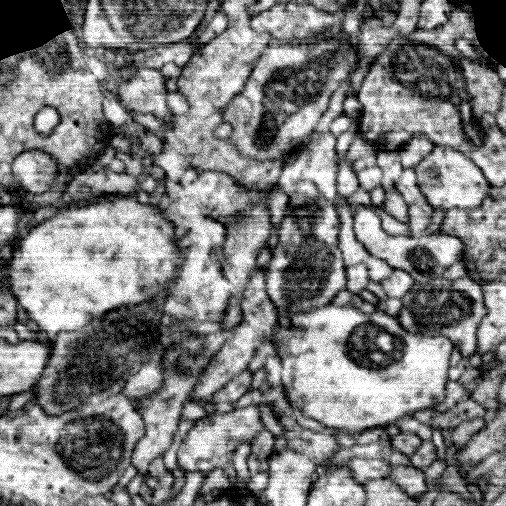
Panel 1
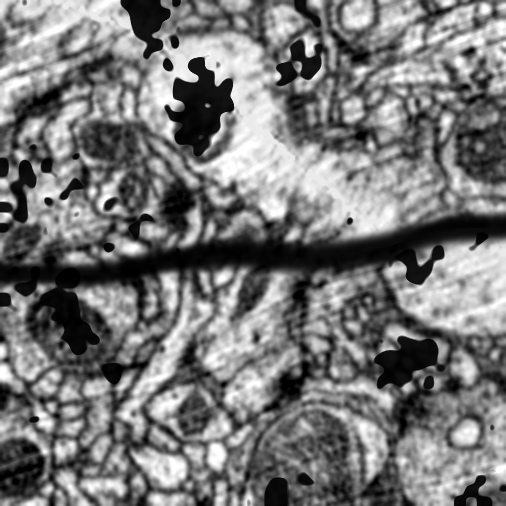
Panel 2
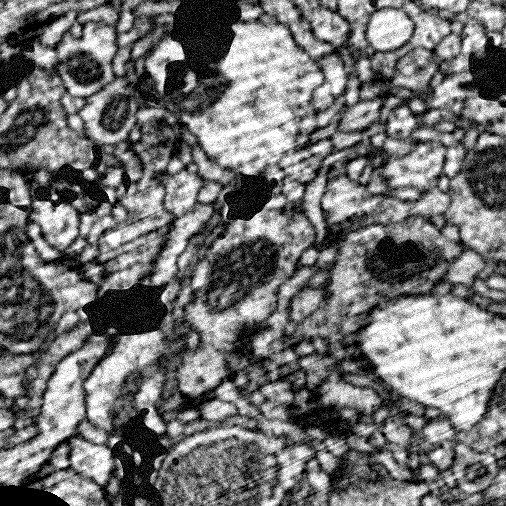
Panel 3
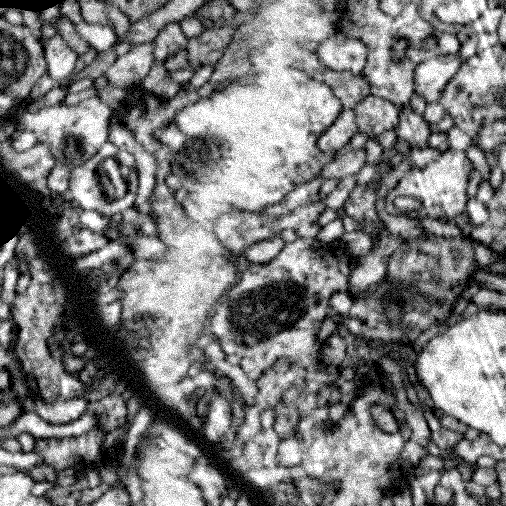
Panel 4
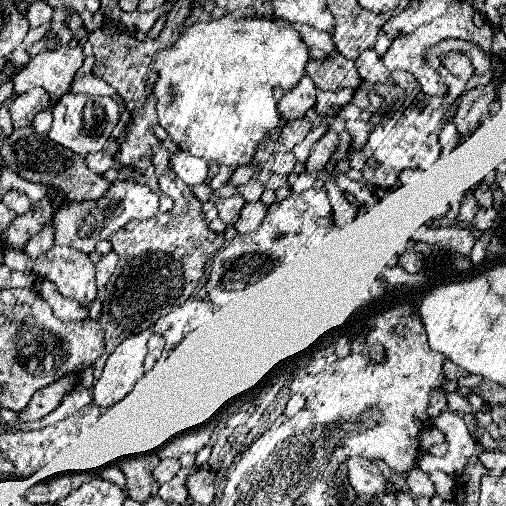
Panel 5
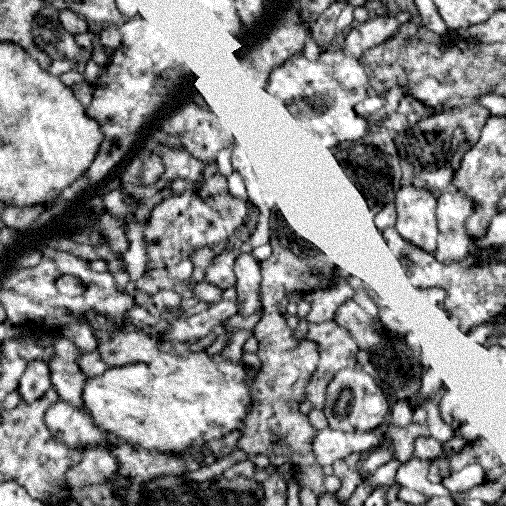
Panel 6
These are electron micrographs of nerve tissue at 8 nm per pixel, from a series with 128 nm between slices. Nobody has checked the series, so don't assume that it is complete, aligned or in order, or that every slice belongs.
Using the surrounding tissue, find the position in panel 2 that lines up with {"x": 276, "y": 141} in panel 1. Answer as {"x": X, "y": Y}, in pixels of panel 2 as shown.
{"x": 231, "y": 298}

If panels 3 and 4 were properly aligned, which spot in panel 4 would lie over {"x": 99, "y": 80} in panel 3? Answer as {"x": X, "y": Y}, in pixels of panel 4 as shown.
{"x": 93, "y": 162}

